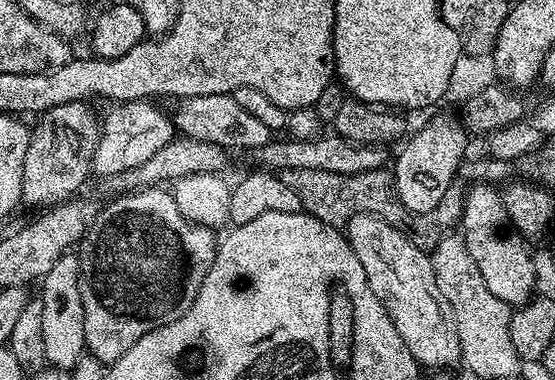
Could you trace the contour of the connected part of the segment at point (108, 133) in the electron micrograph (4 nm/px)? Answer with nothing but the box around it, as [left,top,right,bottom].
[92,99,177,178]

